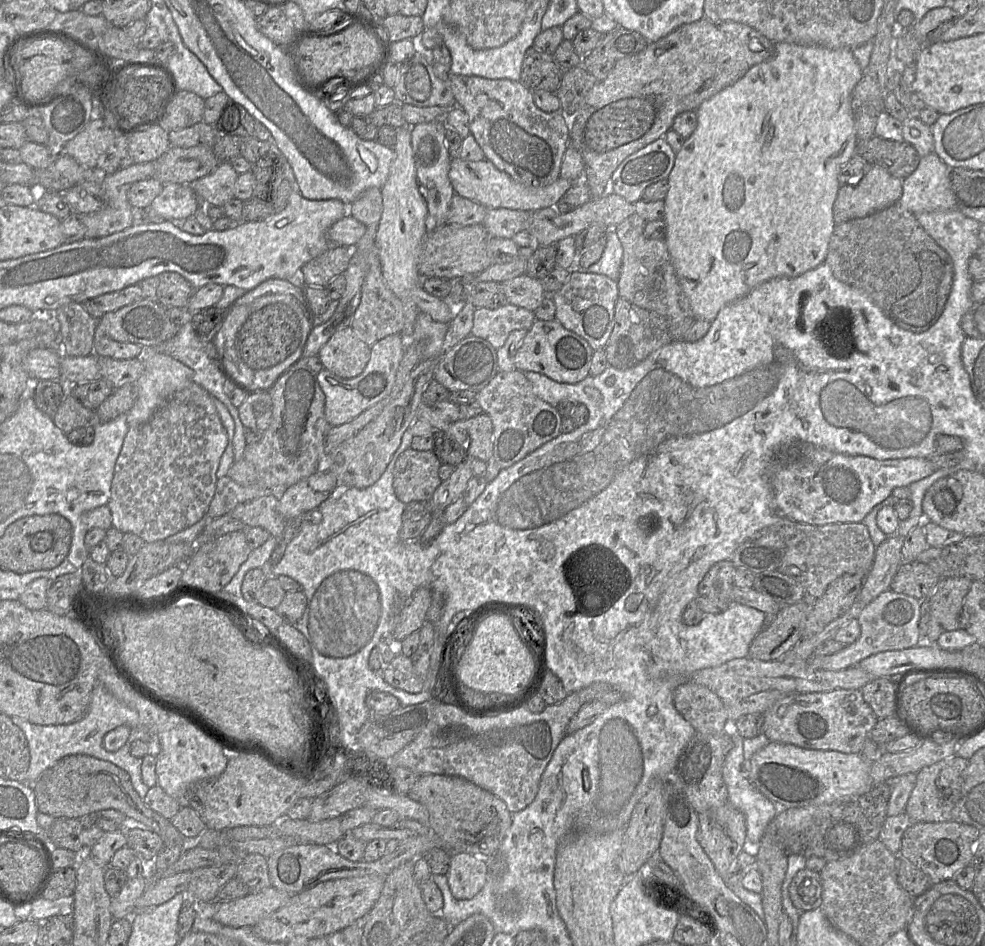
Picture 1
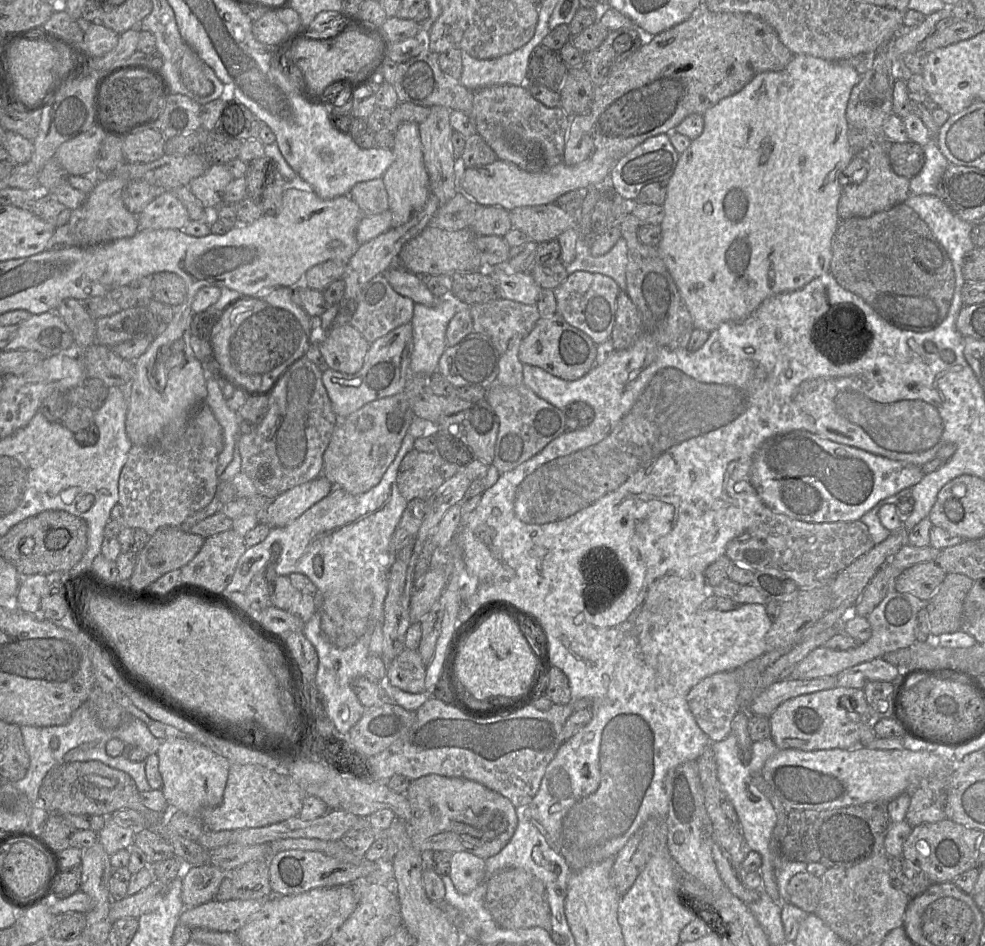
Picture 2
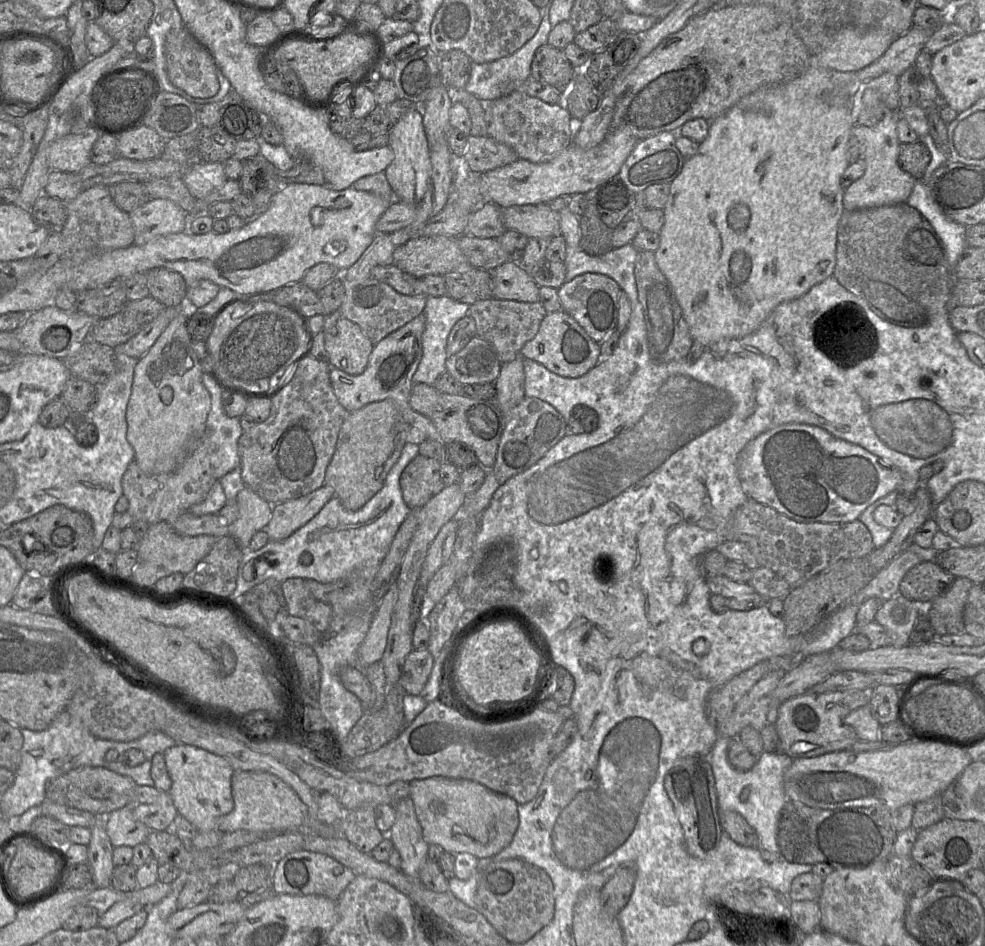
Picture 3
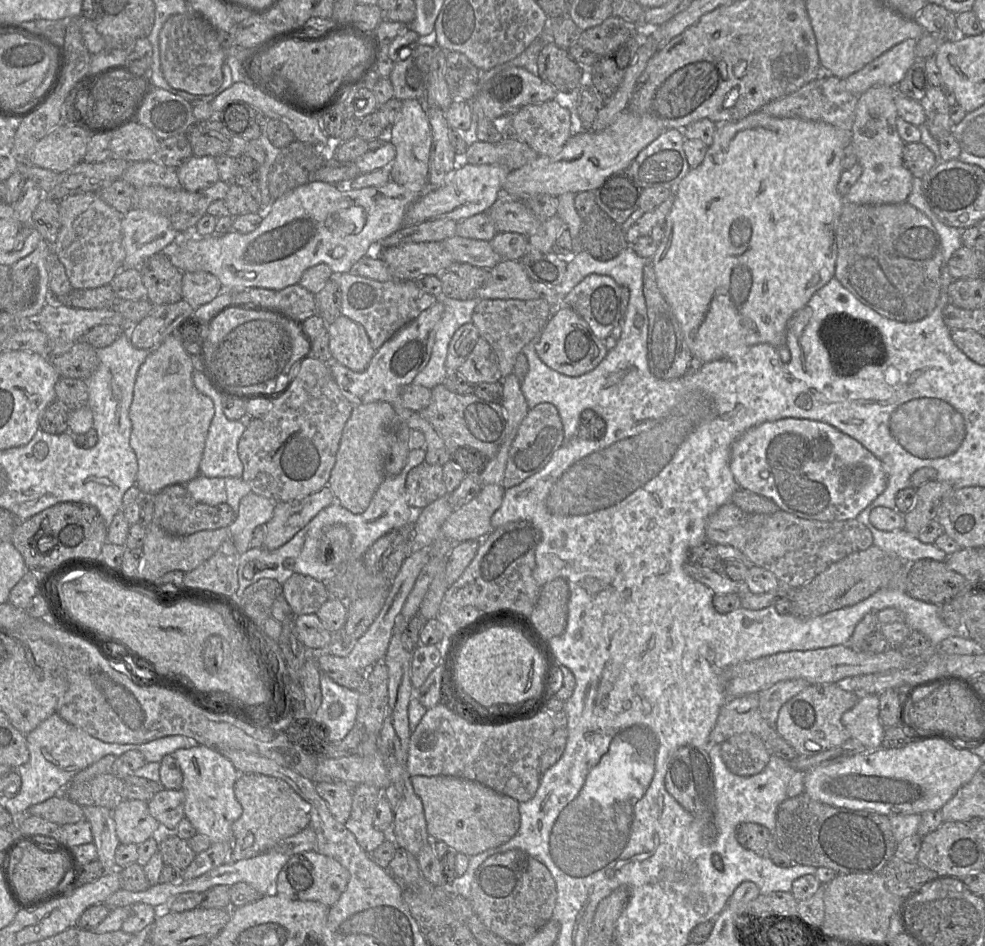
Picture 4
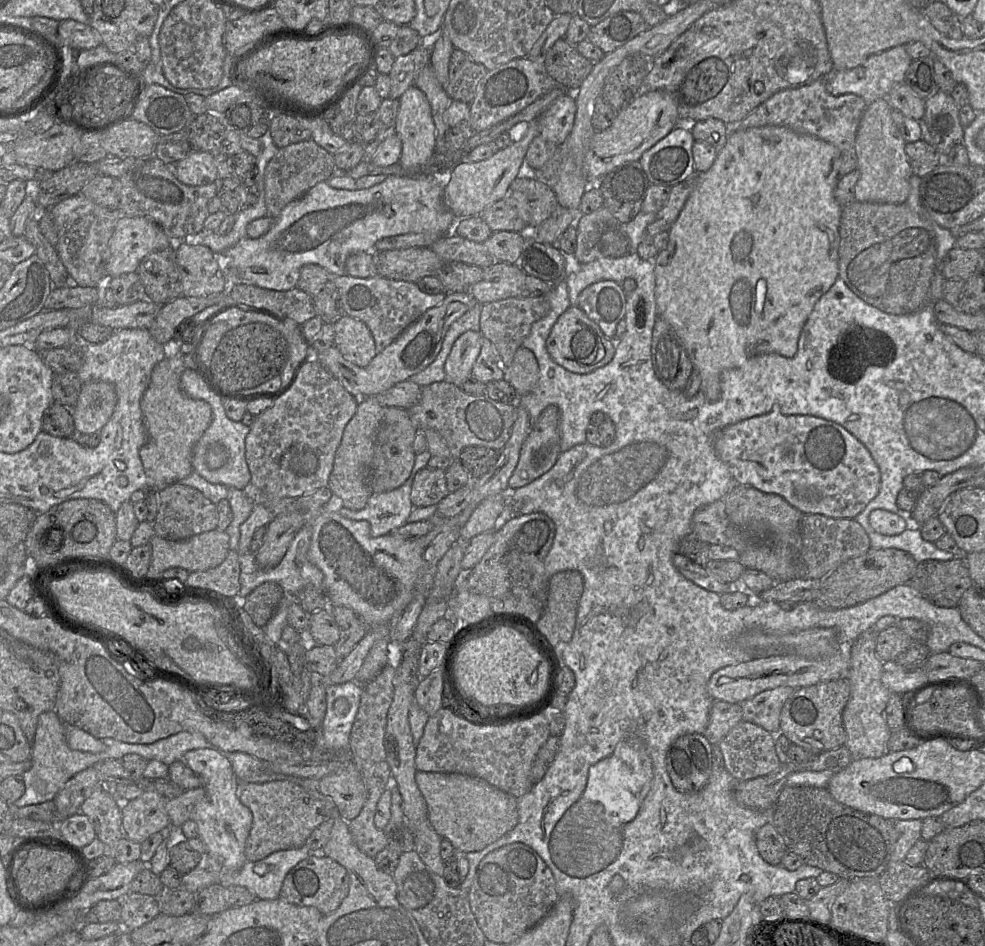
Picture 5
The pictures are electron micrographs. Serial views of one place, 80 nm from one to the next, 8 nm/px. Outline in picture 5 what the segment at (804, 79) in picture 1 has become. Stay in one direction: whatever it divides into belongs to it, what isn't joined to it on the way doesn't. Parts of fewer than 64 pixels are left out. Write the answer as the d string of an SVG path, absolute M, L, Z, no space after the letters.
M763 126L743 130L731 129L726 143L718 150L709 170L697 174L696 186L679 216L669 229L667 247L658 252L654 262L657 316L664 319L681 339L692 362L692 370L700 374L700 393L710 401L721 395L721 374L744 364L758 355L776 353L786 358L798 350L801 331L817 301L831 288L839 275L840 220L842 206L835 198L842 152L833 144L814 136L797 133L784 126Z

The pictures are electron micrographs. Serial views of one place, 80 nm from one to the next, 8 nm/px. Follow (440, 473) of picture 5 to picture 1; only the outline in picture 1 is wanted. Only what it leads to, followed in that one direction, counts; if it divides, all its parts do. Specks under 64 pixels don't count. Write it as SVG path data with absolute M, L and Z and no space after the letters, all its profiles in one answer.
M411 447L397 459L393 472L393 487L397 498L408 504L429 501L442 483L438 470L441 463L433 451L418 451Z

